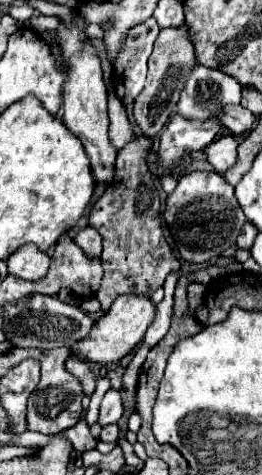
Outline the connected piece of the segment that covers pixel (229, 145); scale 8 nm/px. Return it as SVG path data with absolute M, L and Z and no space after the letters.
M222 136L206 146L208 162L216 168L216 172L224 174L234 162L236 162L236 150L238 142L234 136Z

